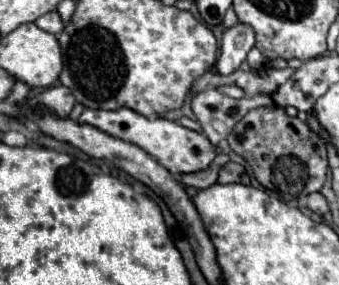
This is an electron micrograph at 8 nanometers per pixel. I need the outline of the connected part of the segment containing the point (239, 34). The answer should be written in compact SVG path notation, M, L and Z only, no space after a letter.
M235 23L223 33L221 41L221 55L217 59L215 71L227 75L239 69L239 65L245 61L247 53L255 47L255 35L253 29L245 23Z

